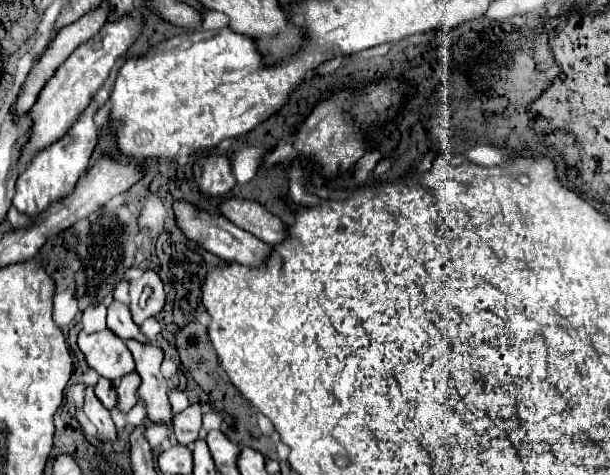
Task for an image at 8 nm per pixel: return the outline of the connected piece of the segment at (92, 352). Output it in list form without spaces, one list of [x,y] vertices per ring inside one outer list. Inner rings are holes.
[[[112,331],[78,335],[78,347],[86,357],[86,363],[98,371],[98,375],[118,383],[122,375],[134,371],[134,359],[122,339],[116,339]]]

